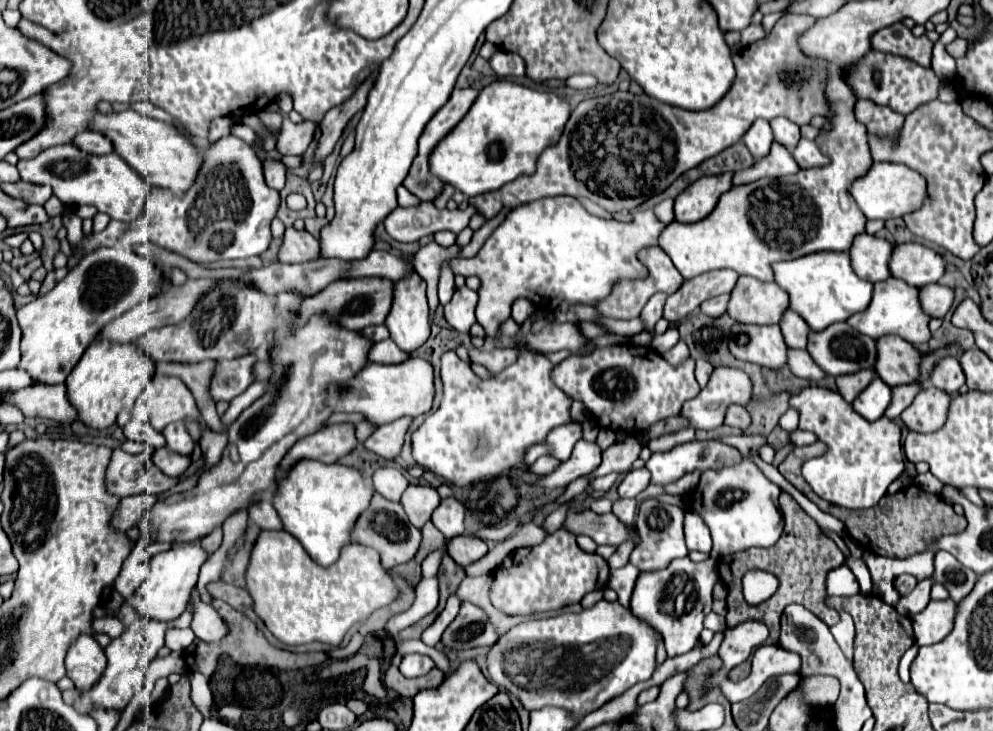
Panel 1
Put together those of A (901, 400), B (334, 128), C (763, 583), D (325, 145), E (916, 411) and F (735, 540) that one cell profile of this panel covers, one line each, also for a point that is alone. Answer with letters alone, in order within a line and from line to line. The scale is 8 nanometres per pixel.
A
B D
C
E
F

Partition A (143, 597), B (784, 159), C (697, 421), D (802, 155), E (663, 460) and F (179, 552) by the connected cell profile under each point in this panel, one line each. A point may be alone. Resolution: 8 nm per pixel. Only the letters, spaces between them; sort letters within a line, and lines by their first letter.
A F
B
C
D
E

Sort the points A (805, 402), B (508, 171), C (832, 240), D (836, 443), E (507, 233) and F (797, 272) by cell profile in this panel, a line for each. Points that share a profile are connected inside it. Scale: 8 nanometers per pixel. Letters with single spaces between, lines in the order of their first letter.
A D
B
C
E
F

